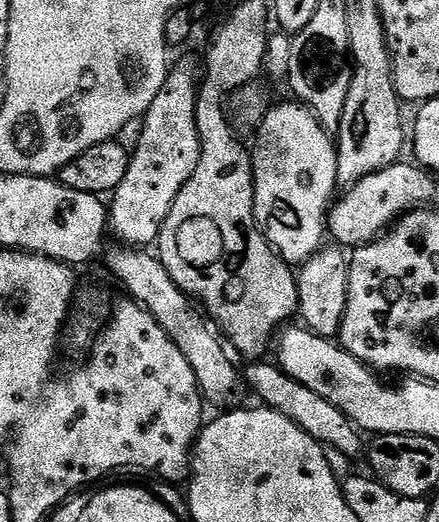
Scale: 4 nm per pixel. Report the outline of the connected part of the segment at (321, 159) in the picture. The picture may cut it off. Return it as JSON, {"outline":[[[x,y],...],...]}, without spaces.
{"outline":[[[290,103],[268,107],[257,127],[259,137],[251,152],[251,165],[255,171],[255,222],[285,263],[302,266],[313,253],[324,247],[328,235],[327,213],[337,192],[337,144],[332,133],[323,129],[306,104]]]}

